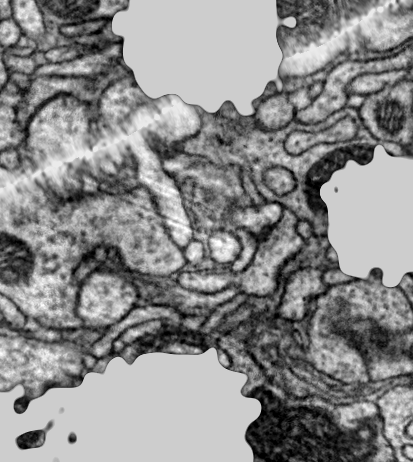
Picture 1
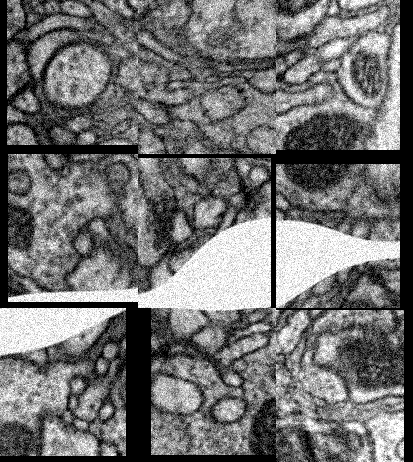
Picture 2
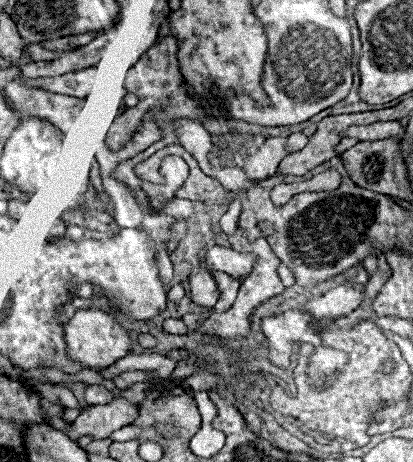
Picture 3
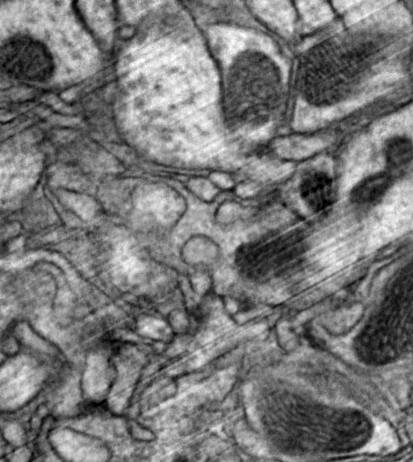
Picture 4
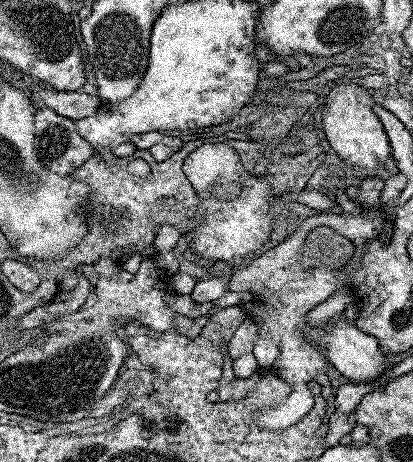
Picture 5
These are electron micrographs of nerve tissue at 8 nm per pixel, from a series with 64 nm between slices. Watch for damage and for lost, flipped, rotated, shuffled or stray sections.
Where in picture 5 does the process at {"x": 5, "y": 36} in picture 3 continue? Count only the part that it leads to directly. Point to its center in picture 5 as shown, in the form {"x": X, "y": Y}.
{"x": 396, "y": 8}

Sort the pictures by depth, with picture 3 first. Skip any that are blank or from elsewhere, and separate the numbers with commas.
3, 1, 2, 4, 5

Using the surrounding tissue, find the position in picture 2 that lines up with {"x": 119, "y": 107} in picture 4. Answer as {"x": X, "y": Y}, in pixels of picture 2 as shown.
{"x": 184, "y": 21}

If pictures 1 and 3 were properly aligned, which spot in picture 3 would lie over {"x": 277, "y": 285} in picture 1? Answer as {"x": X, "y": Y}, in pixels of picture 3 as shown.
{"x": 260, "y": 332}

